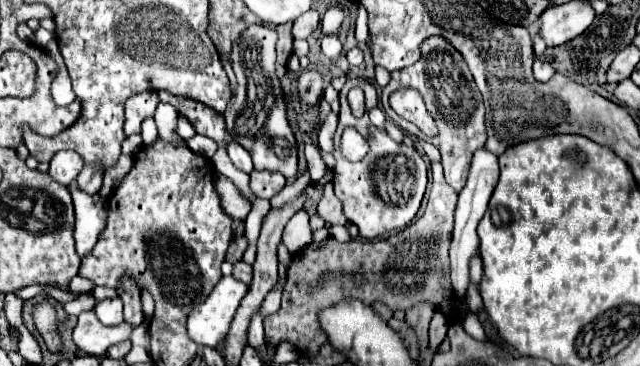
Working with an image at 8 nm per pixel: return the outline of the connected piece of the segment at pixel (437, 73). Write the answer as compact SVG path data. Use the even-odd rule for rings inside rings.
M427 37L421 43L421 57L415 65L407 67L407 69L399 69L391 73L391 81L383 87L381 91L381 103L383 103L383 111L387 113L387 117L399 125L403 131L407 131L409 135L415 135L423 141L433 143L441 155L443 155L443 169L445 169L445 181L459 193L467 181L467 169L471 165L471 157L475 153L475 149L483 147L487 141L487 131L485 131L485 105L483 105L483 97L473 81L473 75L463 59L463 55L459 55L459 51L443 37ZM401 87L415 87L425 105L429 115L435 119L437 123L437 137L429 139L427 135L423 135L413 123L405 121L403 117L399 117L391 107L389 107L389 95Z

